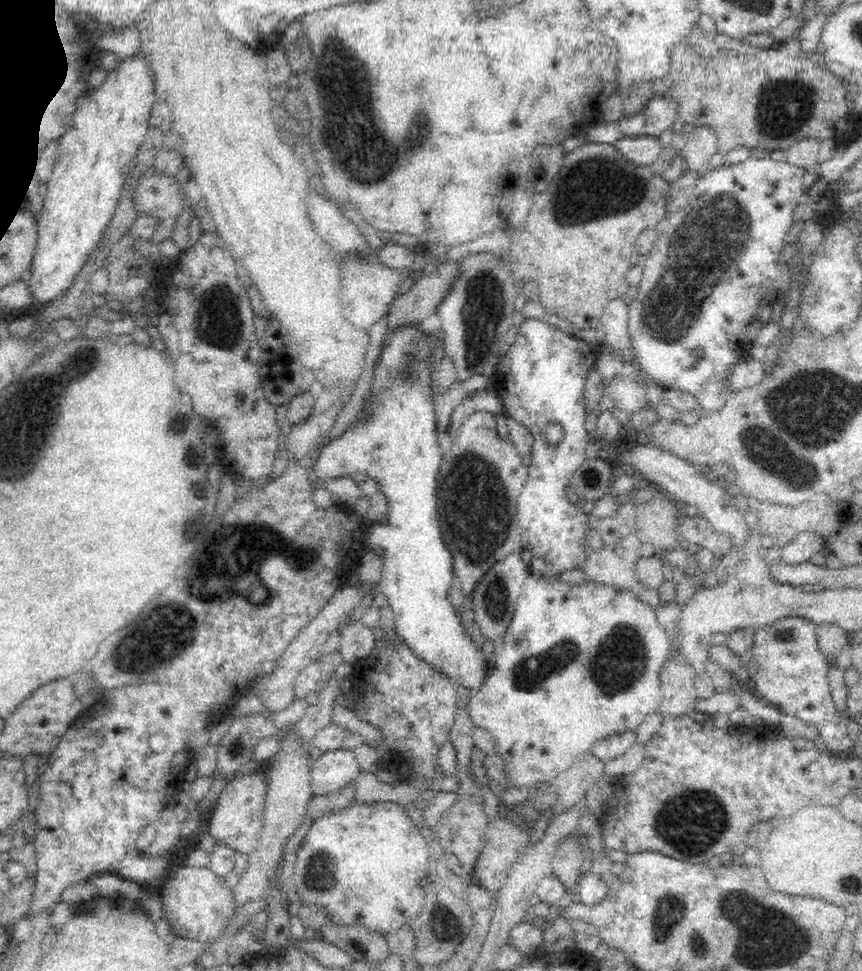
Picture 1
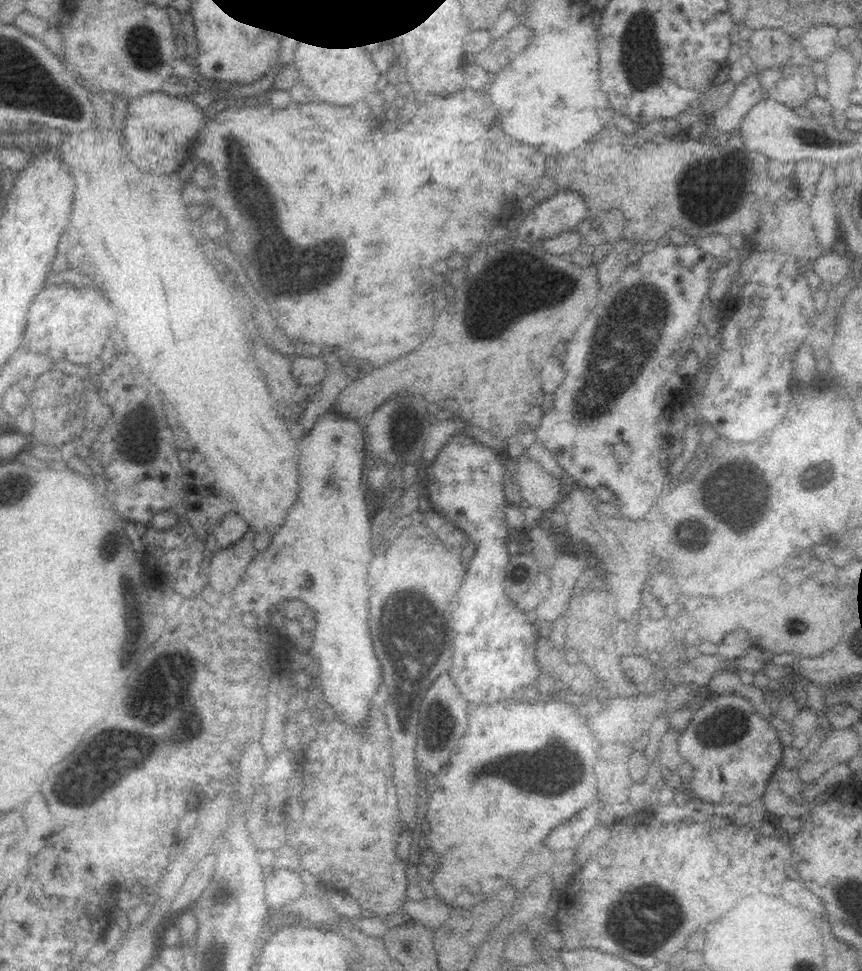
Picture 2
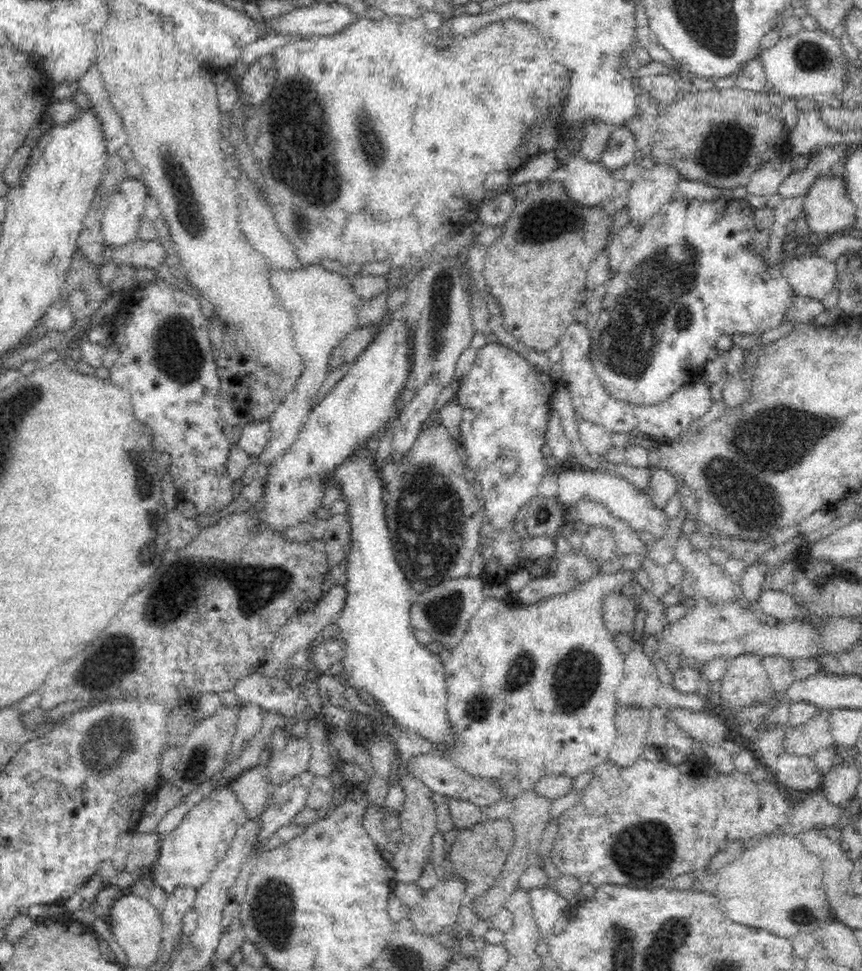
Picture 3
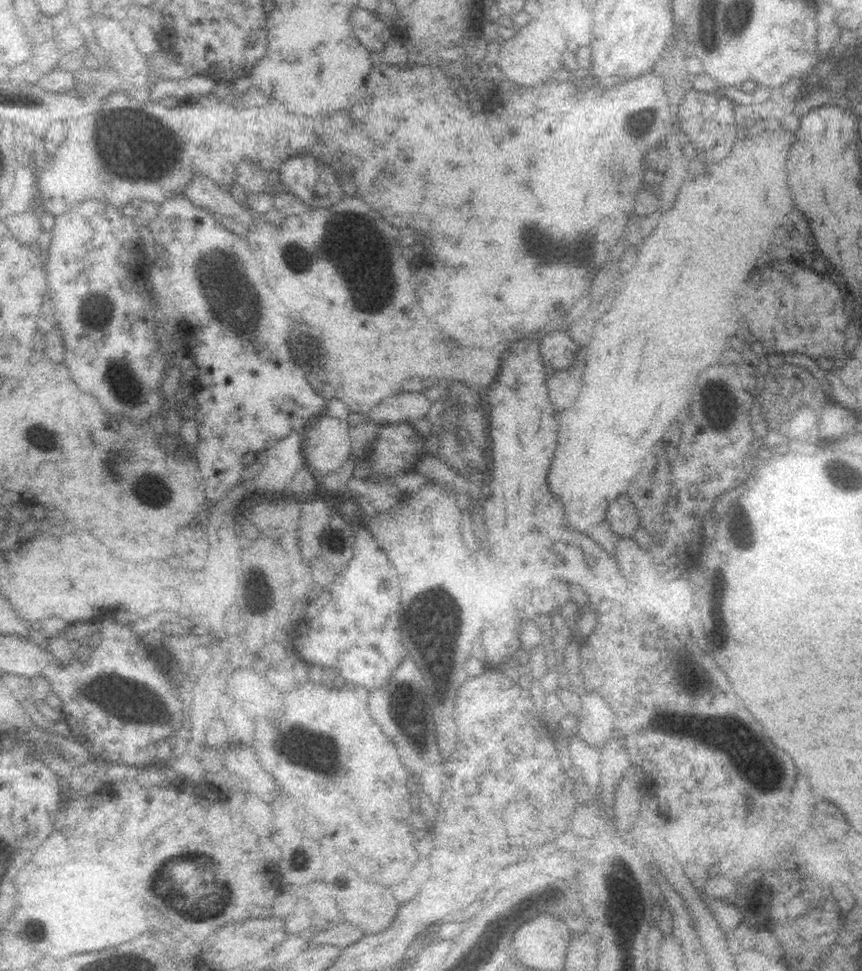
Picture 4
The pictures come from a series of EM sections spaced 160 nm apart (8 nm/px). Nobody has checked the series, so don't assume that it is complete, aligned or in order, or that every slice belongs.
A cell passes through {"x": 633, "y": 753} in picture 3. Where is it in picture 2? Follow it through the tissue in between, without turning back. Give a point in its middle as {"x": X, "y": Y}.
{"x": 611, "y": 780}

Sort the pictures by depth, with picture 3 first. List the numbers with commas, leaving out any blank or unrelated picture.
3, 1, 2, 4

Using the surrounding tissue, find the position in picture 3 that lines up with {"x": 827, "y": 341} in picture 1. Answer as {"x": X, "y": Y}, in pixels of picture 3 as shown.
{"x": 782, "y": 376}

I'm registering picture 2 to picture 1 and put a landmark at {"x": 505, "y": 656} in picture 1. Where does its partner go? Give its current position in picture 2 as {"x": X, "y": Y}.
{"x": 446, "y": 760}

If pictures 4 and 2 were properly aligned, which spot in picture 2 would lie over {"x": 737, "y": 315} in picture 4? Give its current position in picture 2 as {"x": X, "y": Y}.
{"x": 122, "y": 334}

